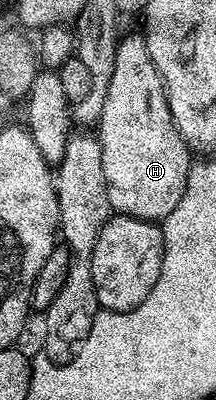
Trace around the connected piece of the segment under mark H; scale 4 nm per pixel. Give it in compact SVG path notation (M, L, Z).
M125 33L121 37L114 56L114 76L110 76L106 104L102 104L98 137L102 148L102 172L106 172L106 192L112 211L138 220L163 223L164 218L178 208L182 192L186 192L186 176L194 158L170 116L164 82L158 68L154 68L154 60L150 60L150 48L146 48L143 33Z

